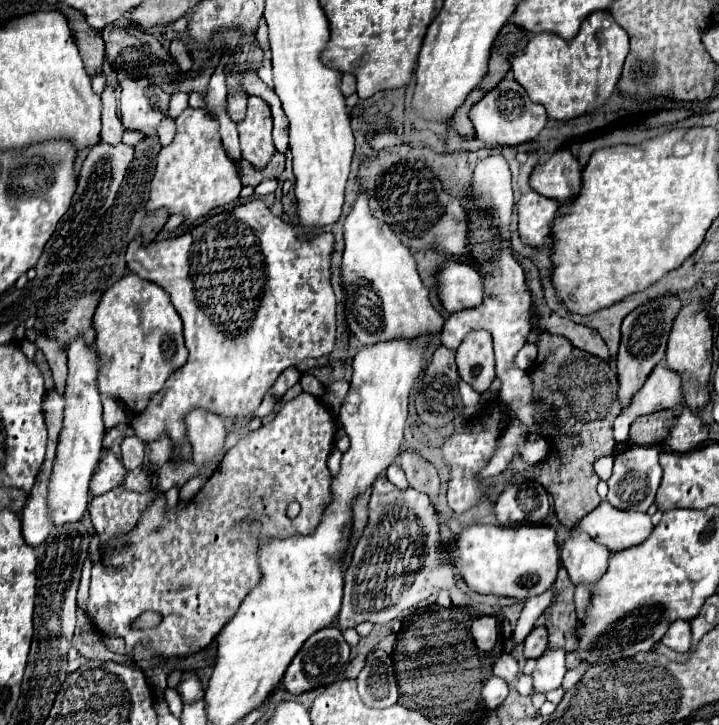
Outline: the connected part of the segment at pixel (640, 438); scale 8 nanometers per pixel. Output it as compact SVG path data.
M661 410L657 414L641 416L631 424L629 440L639 446L657 446L667 438L671 422L673 410Z

